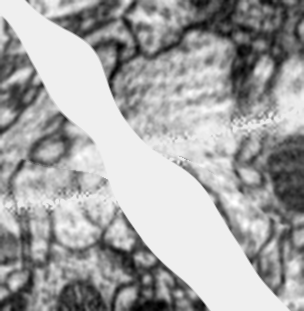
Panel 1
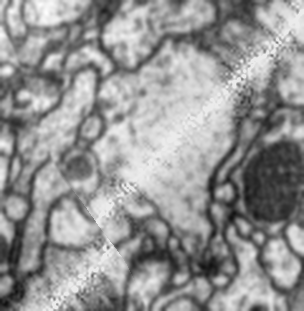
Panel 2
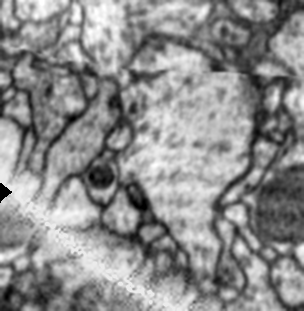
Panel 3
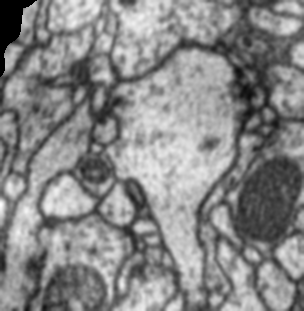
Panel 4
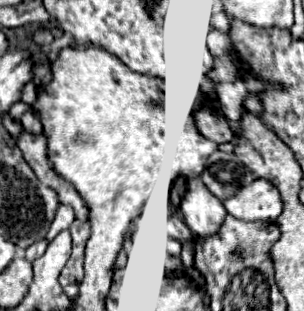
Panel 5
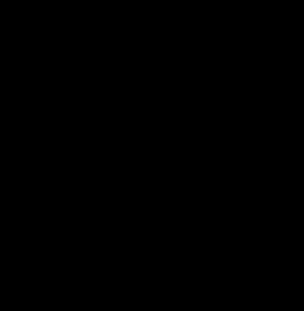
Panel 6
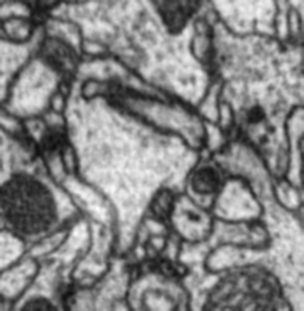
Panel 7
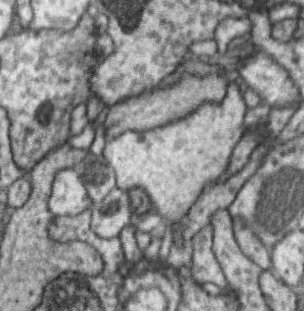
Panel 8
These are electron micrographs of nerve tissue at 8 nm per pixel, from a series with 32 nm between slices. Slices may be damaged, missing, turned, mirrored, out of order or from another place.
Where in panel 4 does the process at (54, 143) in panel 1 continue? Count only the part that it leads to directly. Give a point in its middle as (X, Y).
(106, 130)

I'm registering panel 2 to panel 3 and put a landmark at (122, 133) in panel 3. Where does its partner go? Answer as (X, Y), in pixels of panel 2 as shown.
(95, 121)

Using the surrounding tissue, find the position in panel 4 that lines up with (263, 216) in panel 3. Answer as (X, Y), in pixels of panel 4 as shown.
(245, 213)

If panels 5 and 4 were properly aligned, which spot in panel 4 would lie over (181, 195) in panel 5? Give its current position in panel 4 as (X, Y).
(134, 198)

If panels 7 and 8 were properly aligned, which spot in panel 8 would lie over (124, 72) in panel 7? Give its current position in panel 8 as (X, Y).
(177, 72)

